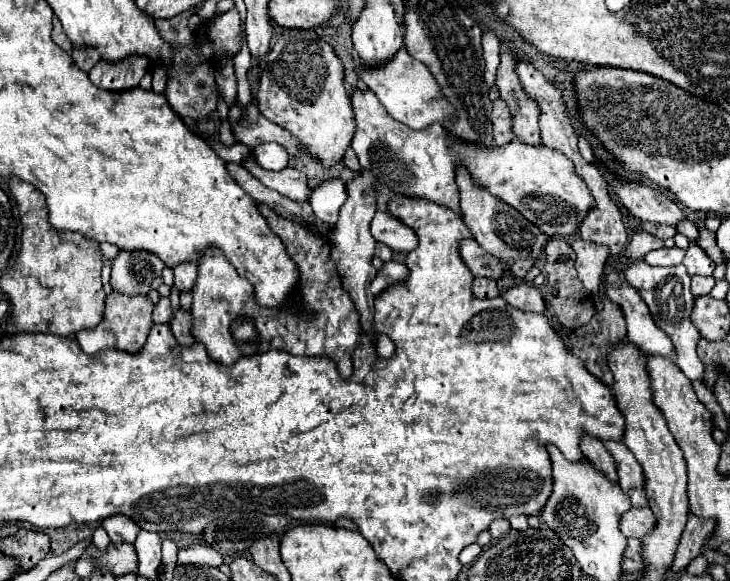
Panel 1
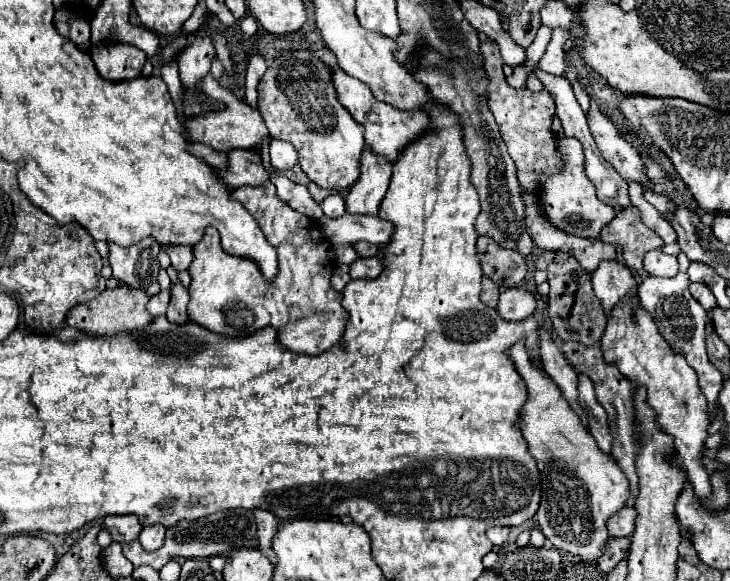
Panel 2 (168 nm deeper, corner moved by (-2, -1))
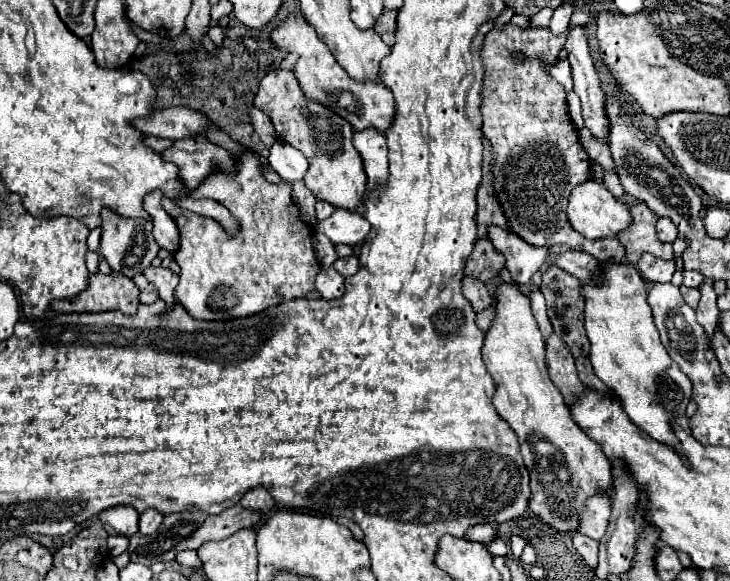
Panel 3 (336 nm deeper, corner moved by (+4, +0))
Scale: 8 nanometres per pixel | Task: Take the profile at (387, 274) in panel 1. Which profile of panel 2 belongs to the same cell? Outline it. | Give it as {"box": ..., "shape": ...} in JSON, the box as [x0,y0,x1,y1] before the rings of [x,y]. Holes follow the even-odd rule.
{"box":[351,258,383,278],"shape":[[[359,258],[351,264],[351,278],[377,278],[383,272],[383,262],[379,258]]]}

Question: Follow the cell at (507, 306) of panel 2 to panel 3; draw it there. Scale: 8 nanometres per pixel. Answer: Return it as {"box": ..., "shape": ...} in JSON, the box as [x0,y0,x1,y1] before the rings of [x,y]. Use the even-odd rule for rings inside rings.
{"box":[475,307,495,331],"shape":[[[487,307],[485,311],[481,311],[477,317],[475,317],[475,323],[479,325],[481,331],[487,331],[491,327],[491,321],[493,321],[493,315],[495,315],[495,307]]]}

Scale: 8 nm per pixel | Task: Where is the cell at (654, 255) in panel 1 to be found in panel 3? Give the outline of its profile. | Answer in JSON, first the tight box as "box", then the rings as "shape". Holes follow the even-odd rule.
{"box":[637,253,675,283],"shape":[[[645,253],[637,263],[641,275],[651,283],[667,283],[675,273],[675,261],[663,261],[651,253]]]}

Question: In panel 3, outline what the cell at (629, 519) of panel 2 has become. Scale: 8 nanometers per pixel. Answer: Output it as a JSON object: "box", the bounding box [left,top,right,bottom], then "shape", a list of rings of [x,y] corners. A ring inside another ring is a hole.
{"box":[577,495,611,541],"shape":[[[593,495],[587,499],[587,511],[579,517],[577,533],[583,533],[595,541],[599,541],[609,525],[611,515],[611,501],[601,495]]]}

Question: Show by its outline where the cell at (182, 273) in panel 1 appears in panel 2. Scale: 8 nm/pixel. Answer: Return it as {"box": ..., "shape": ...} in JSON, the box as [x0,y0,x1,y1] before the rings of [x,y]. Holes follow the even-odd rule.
{"box":[165,246,193,272],"shape":[[[169,246],[165,250],[171,258],[171,266],[177,270],[177,272],[183,272],[183,270],[189,270],[189,264],[193,260],[193,252],[189,246]]]}

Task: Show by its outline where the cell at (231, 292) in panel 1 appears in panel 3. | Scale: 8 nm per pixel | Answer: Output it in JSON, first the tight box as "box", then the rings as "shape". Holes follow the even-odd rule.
{"box":[163,149,319,321],"shape":[[[251,149],[237,155],[235,161],[235,173],[215,169],[195,191],[189,193],[189,197],[211,197],[213,201],[223,203],[239,223],[237,235],[229,235],[215,219],[181,209],[173,199],[163,199],[163,209],[171,215],[171,219],[175,219],[179,227],[179,251],[175,251],[173,259],[179,263],[181,273],[179,285],[175,287],[175,299],[195,319],[219,321],[231,317],[247,317],[295,297],[319,297],[319,291],[315,289],[315,275],[319,271],[319,263],[313,251],[313,233],[299,217],[299,207],[291,199],[291,185],[267,183],[267,179],[263,177],[263,163],[259,161],[259,153]]]}

